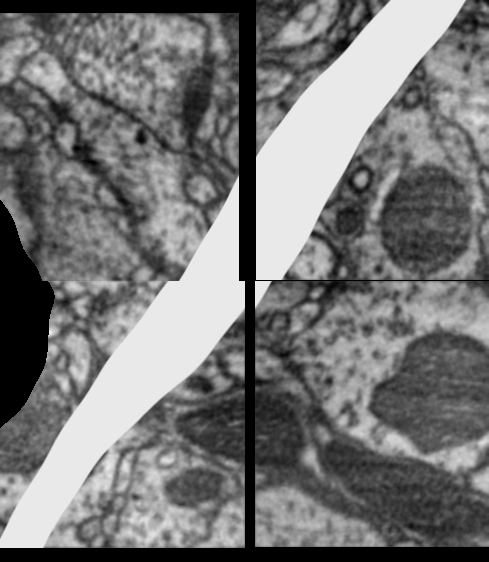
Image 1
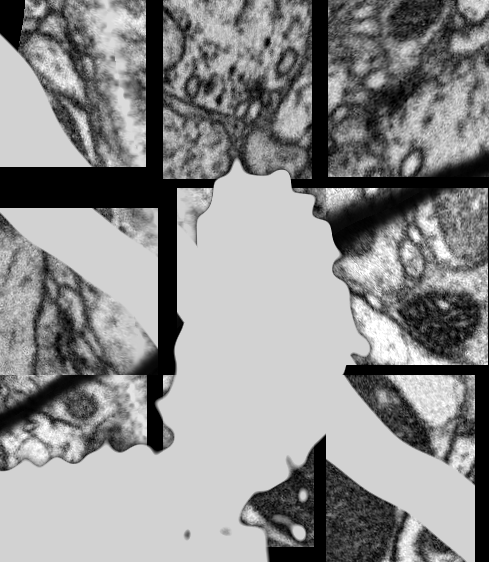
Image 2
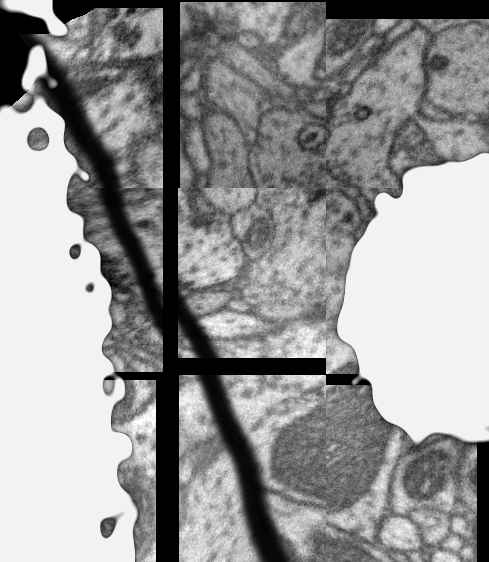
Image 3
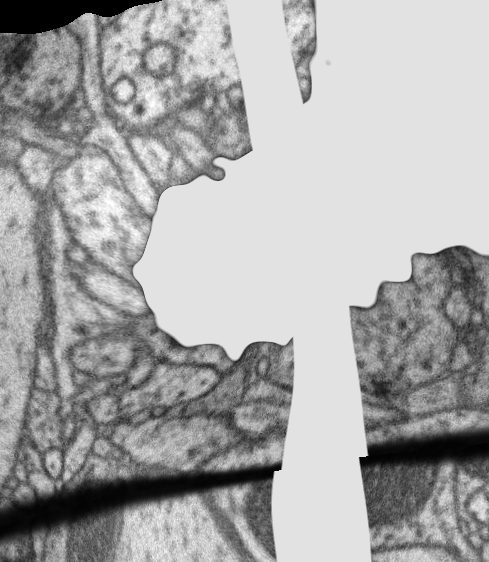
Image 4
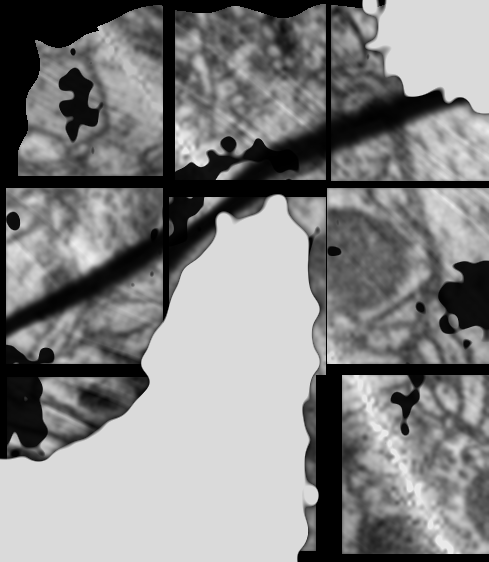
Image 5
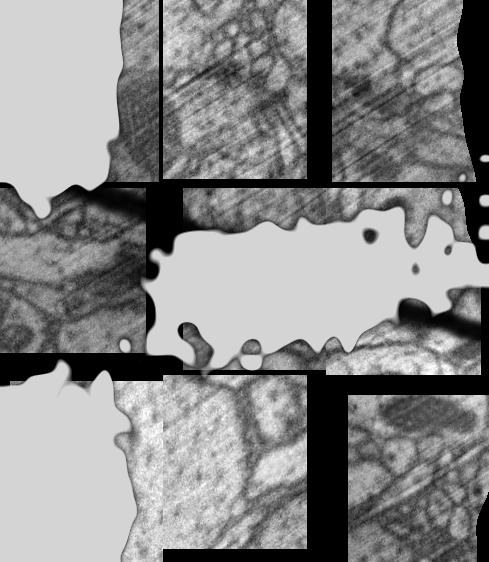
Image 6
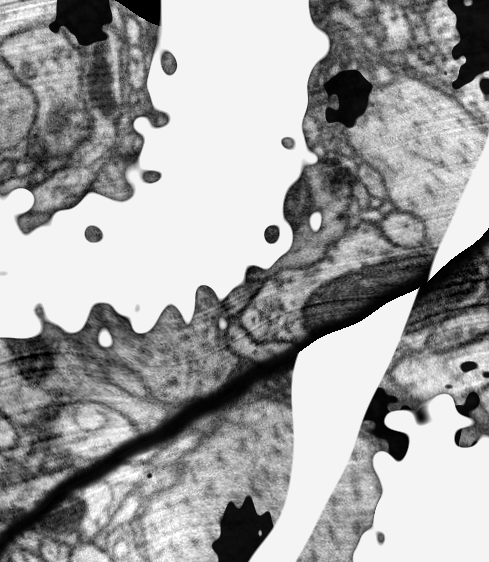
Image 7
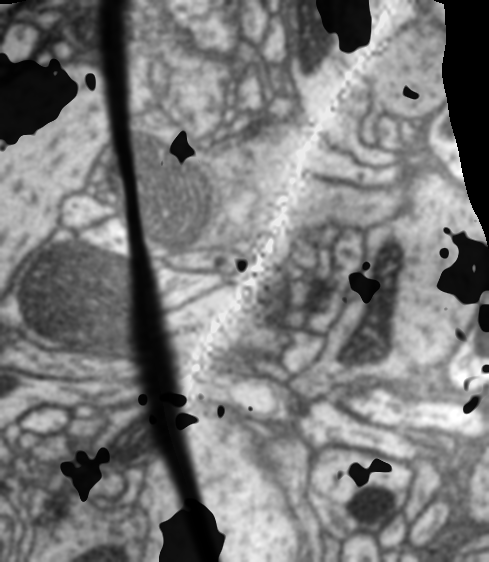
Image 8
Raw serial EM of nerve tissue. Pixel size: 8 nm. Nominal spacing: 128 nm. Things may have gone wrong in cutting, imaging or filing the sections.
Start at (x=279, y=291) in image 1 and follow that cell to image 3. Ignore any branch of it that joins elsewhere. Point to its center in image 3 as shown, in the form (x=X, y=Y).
(x=202, y=302)

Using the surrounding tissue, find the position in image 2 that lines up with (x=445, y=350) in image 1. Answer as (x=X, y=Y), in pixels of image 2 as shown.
(x=364, y=388)

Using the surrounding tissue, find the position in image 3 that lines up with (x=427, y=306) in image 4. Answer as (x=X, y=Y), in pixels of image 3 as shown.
(x=333, y=234)

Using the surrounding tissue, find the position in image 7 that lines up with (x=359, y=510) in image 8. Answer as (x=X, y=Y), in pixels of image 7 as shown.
(x=77, y=508)

